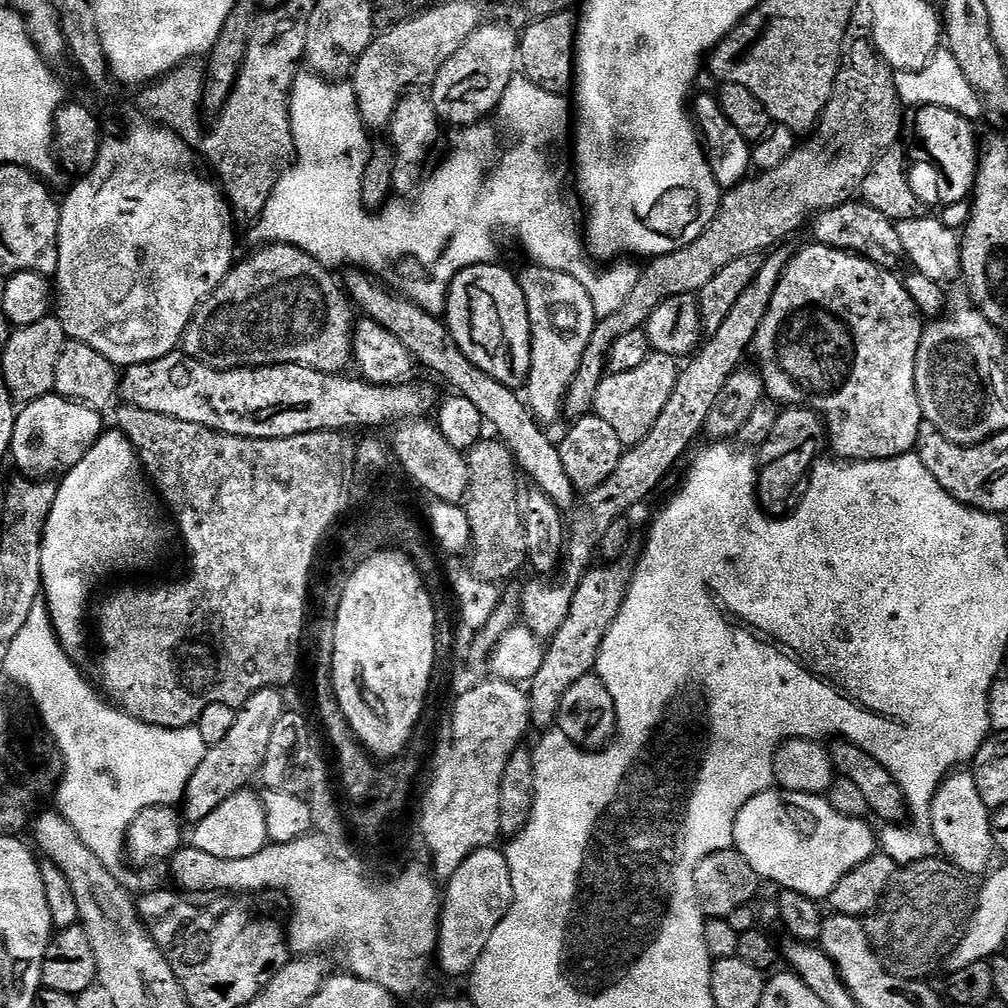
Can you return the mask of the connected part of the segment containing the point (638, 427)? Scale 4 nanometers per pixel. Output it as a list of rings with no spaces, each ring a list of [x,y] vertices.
[[[652,352],[634,370],[614,372],[605,375],[596,391],[595,415],[601,416],[610,426],[614,426],[614,434],[626,446],[642,442],[653,422],[662,414],[666,402],[672,393],[672,385],[678,375],[677,361],[661,352]]]

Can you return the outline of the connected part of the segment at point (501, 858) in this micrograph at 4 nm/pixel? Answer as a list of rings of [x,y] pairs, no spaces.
[[[497,847],[479,848],[463,860],[458,870],[449,877],[447,888],[441,903],[440,921],[437,924],[436,959],[444,973],[450,976],[467,975],[475,964],[479,951],[477,948],[483,943],[485,936],[492,933],[498,922],[507,914],[513,902],[513,880],[510,878],[509,862],[505,851],[498,851]]]

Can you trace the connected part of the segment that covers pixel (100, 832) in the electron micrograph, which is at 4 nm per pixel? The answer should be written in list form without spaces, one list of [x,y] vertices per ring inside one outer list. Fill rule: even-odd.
[[[29,619],[8,647],[7,675],[28,693],[64,757],[64,774],[54,792],[60,815],[74,826],[78,838],[90,846],[108,873],[129,892],[137,893],[143,889],[141,876],[124,868],[128,827],[142,810],[179,805],[209,746],[196,726],[154,726],[135,720],[111,703],[103,704],[72,665],[73,657],[56,639],[51,623],[36,619]]]

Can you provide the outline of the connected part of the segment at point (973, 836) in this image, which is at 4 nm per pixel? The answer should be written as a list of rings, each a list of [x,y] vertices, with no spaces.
[[[953,770],[941,781],[932,799],[930,831],[936,840],[939,855],[960,869],[965,877],[983,877],[993,863],[992,852],[997,851],[992,837],[992,817],[982,794],[978,794],[976,777],[968,770]]]

